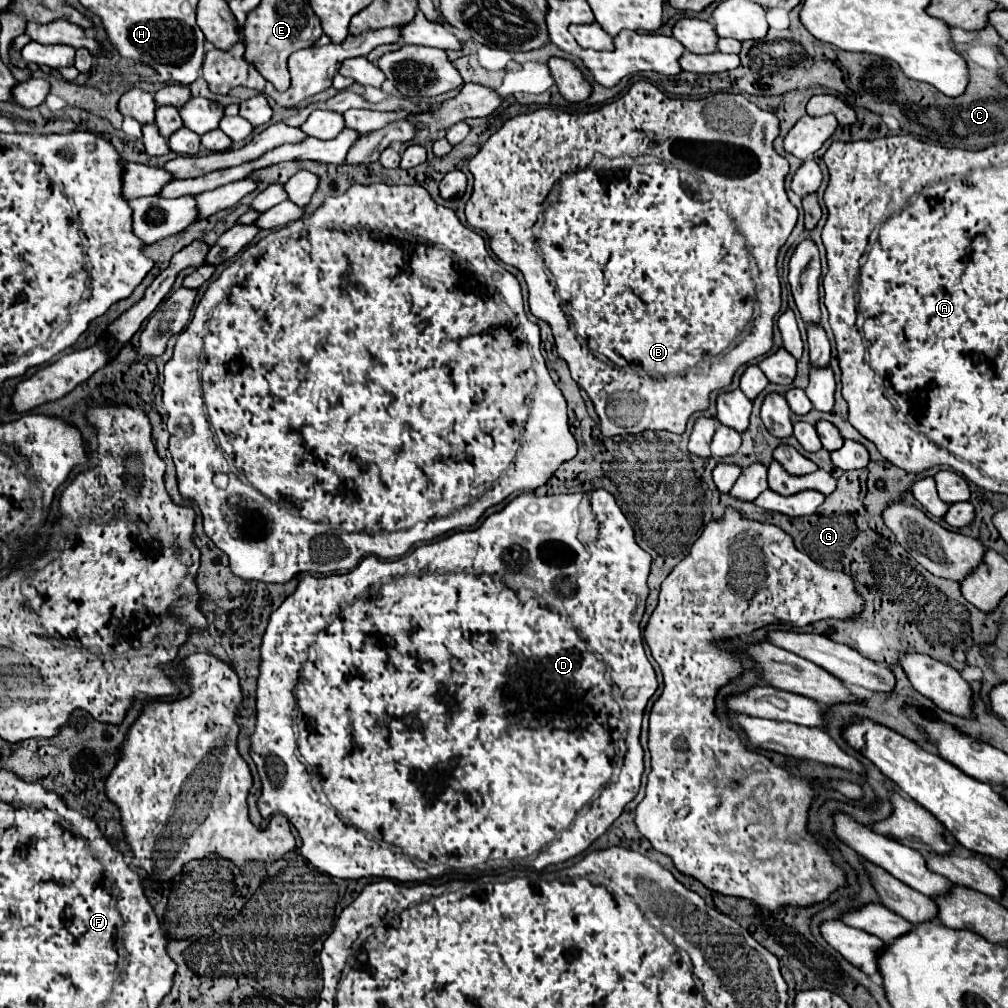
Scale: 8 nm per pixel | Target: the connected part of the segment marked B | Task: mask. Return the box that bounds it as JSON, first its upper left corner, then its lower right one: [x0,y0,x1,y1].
[466,80,798,436]

